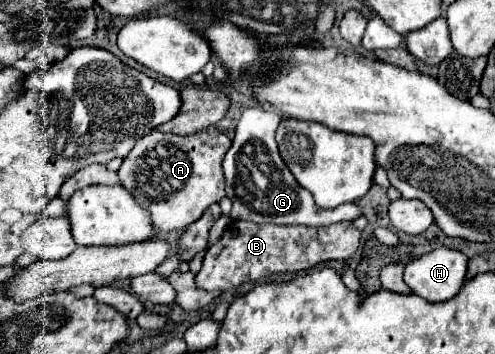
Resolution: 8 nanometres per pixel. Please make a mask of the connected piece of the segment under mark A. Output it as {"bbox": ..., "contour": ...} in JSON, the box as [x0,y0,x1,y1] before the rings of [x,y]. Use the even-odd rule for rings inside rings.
{"bbox":[119,125,231,231],"contour":[[[215,125],[193,135],[169,135],[151,131],[125,157],[119,179],[121,185],[143,205],[159,231],[181,231],[195,223],[203,211],[225,197],[223,157],[231,147],[231,139]]]}

